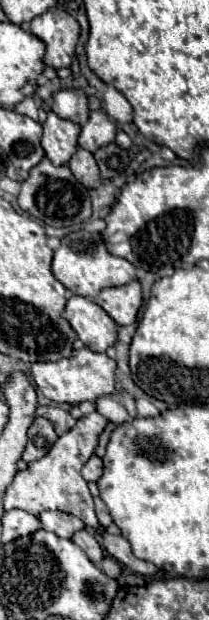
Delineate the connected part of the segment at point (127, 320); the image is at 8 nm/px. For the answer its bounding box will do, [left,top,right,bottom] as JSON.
[95,279,143,325]

